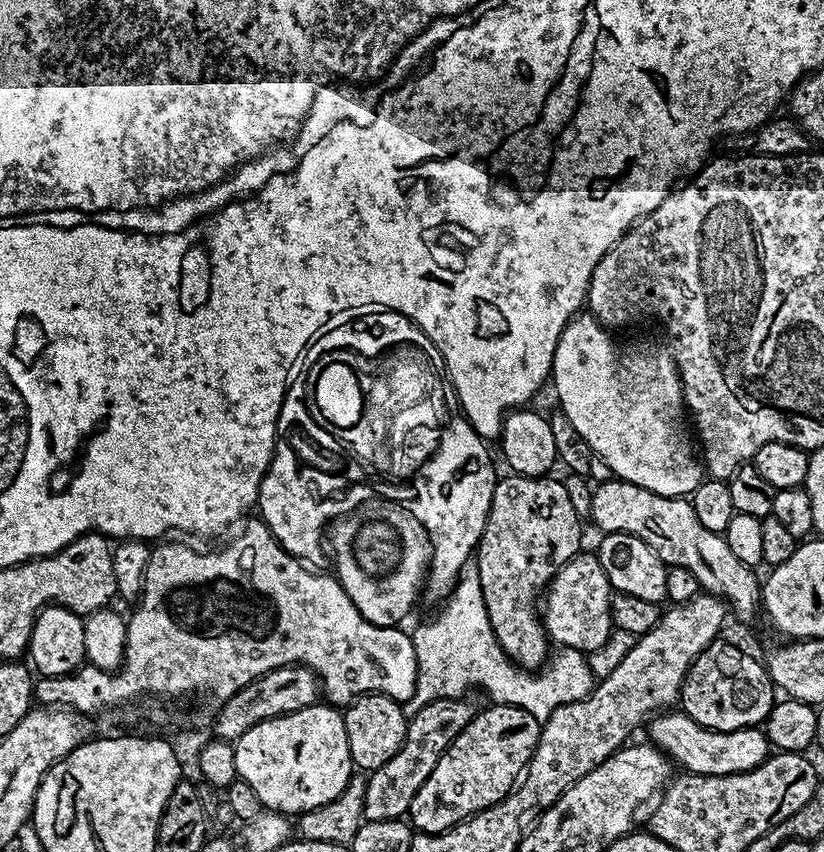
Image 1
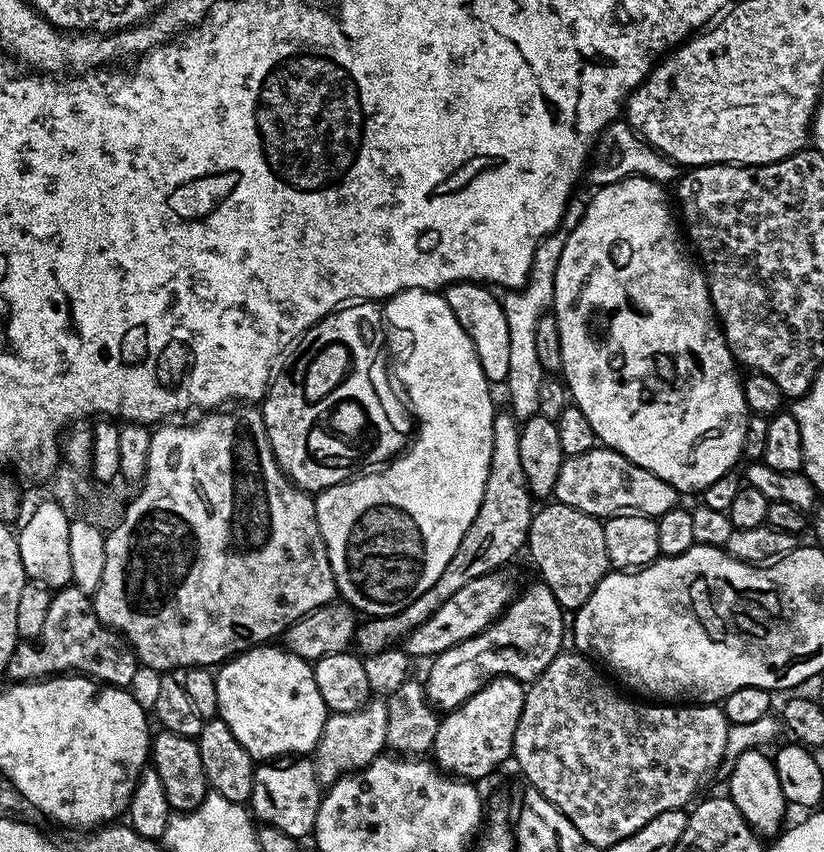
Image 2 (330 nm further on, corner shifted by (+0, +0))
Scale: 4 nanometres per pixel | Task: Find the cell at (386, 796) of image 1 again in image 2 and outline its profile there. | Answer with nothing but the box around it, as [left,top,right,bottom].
[423,583,564,714]

